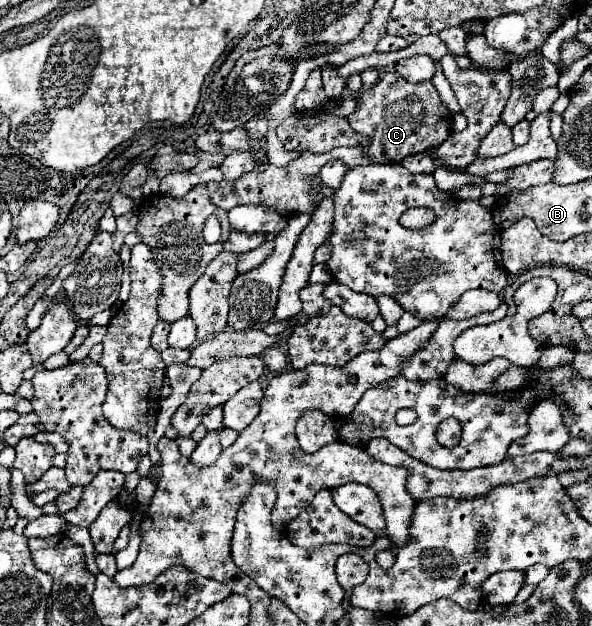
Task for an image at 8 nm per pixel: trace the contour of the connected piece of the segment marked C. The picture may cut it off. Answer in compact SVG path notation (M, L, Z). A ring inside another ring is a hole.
M386 72L378 80L378 84L374 84L372 88L368 88L368 90L364 90L360 94L356 110L348 116L348 124L352 126L352 130L356 130L356 132L360 132L364 136L370 136L368 146L362 146L362 148L366 150L366 156L370 158L372 164L394 164L394 162L400 162L406 156L432 152L436 146L440 146L450 134L450 124L452 124L450 116L452 114L440 102L438 90L434 88L432 82L410 84L410 82L404 82L404 78L400 78L400 74Z

